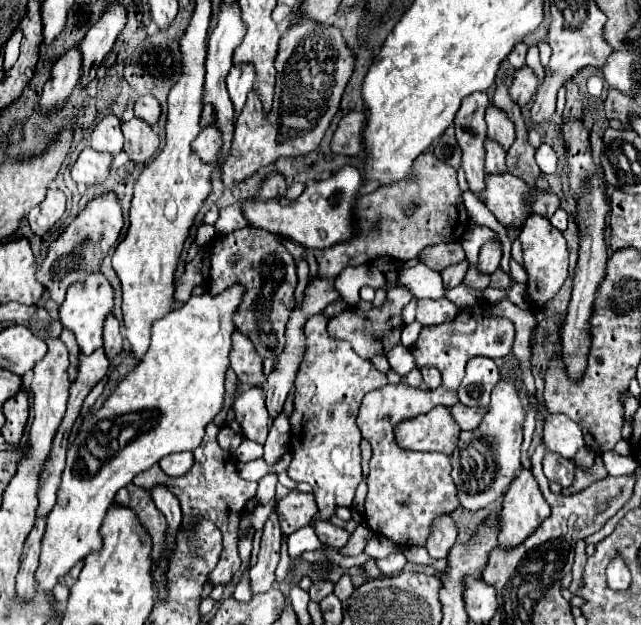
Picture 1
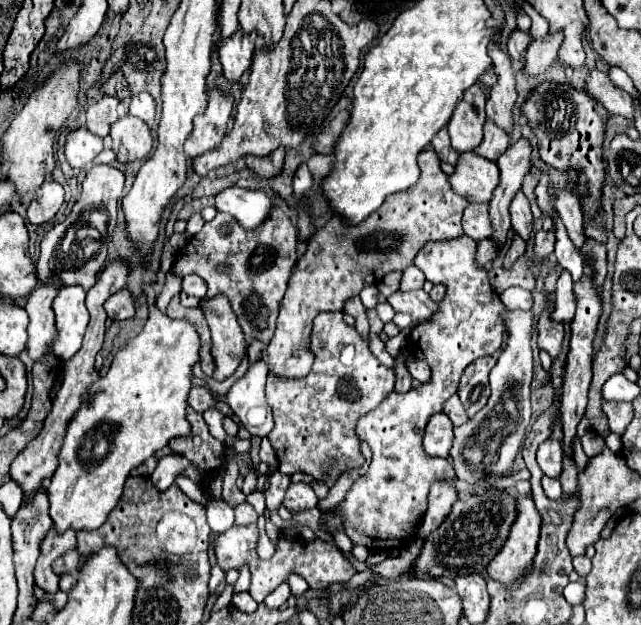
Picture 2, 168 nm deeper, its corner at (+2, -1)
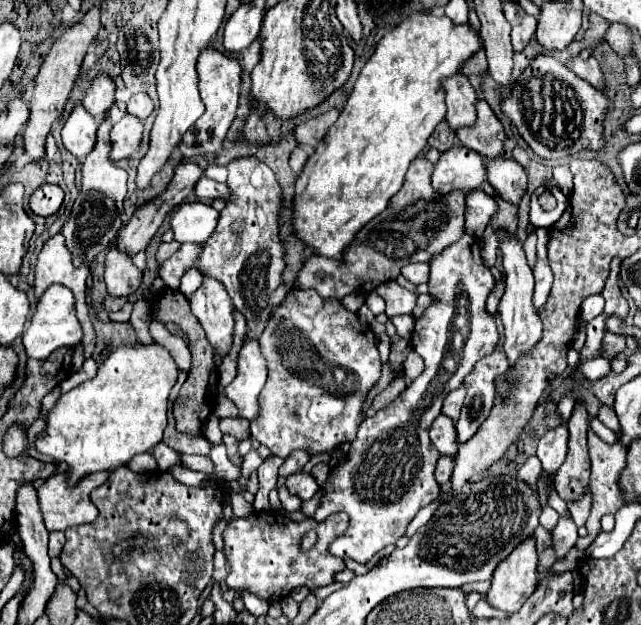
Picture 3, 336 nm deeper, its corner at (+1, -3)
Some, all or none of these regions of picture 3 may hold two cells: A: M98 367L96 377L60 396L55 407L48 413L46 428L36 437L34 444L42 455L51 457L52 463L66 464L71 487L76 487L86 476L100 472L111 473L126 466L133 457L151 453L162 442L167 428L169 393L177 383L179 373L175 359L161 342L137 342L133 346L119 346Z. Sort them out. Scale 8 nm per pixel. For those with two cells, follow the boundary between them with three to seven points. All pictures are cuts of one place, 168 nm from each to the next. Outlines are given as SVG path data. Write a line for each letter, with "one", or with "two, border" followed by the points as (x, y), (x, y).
A: one

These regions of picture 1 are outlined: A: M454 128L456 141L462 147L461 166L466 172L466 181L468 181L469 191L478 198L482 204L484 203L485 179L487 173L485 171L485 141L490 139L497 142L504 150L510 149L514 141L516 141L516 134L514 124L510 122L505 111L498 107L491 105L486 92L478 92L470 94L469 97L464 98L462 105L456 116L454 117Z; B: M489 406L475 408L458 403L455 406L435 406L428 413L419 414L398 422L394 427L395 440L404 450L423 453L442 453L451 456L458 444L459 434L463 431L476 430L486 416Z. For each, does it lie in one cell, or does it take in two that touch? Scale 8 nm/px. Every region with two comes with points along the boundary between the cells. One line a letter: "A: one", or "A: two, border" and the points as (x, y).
A: two, border (490, 104), (484, 114), (487, 138)
B: two, border (451, 407), (450, 413), (462, 431)

